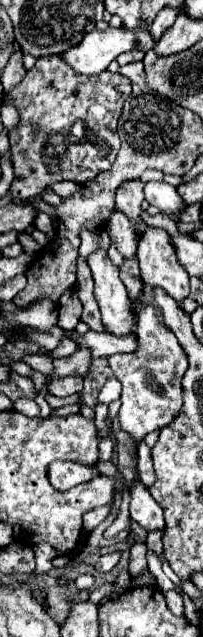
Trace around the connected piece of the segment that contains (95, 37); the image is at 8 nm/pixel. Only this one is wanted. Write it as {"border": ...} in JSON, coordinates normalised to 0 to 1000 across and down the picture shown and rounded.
{"border":[[[704,38],[675,41],[675,47],[635,47],[616,41],[527,47],[458,47],[438,50],[379,72],[360,72],[340,82],[300,85],[310,94],[369,110],[419,119],[438,116],[498,116],[527,110],[527,104],[606,82],[626,78],[744,78],[764,72],[754,57],[734,47],[714,47]]]}

